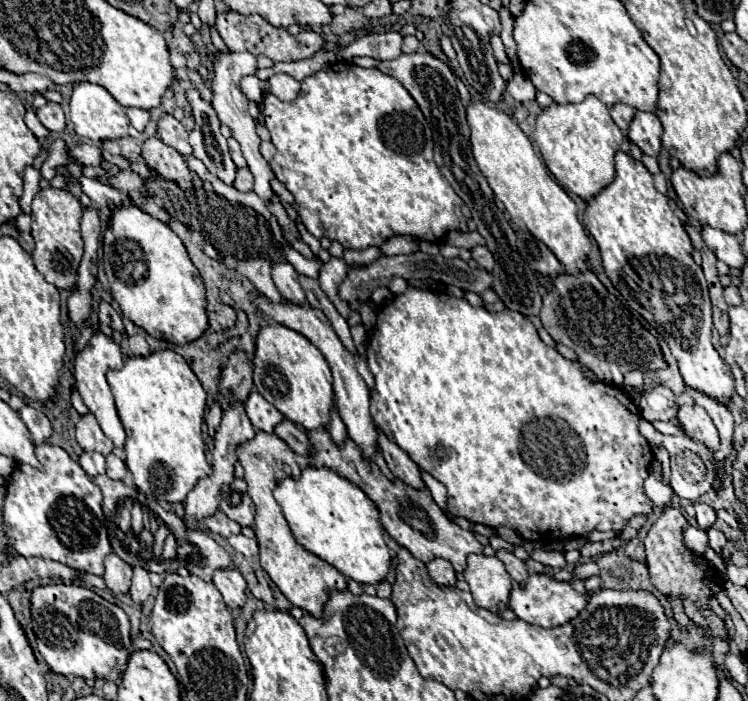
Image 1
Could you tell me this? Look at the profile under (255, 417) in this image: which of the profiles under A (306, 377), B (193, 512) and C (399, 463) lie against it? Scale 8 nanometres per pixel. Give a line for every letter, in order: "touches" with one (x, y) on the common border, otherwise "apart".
A: touches (269, 402)
B: touches (248, 417)
C: apart

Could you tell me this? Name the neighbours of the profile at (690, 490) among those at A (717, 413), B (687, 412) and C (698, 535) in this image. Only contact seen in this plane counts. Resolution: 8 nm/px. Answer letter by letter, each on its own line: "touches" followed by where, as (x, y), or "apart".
A: touches (714, 479)
B: touches (696, 440)
C: apart

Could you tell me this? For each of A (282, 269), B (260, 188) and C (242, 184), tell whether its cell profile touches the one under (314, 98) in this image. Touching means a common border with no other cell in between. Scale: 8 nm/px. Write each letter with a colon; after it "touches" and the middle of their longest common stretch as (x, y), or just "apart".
A: apart
B: touches (272, 169)
C: apart

